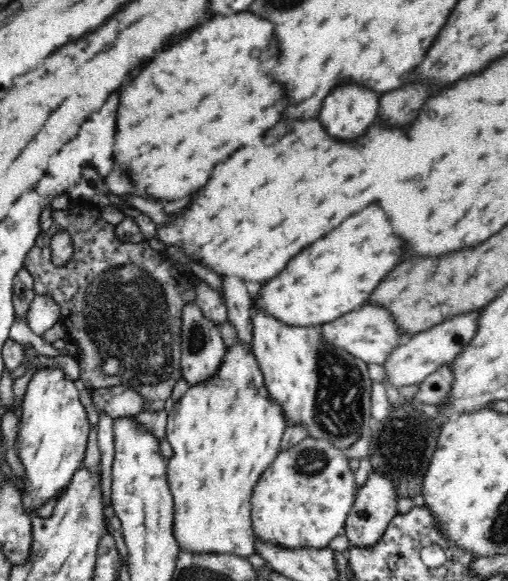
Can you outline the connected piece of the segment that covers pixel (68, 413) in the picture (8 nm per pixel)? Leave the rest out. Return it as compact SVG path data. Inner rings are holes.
M61 367L37 370L24 395L17 440L18 458L24 465L24 480L18 480L25 512L38 520L35 511L42 503L54 501L72 481L72 475L83 464L90 435L86 409L82 406L74 380L66 379Z

